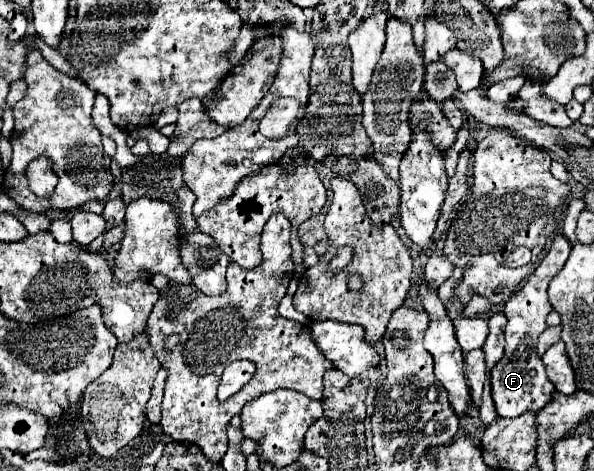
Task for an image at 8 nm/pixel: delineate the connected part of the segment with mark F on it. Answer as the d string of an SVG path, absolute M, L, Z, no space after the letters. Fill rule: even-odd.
M560 234L554 238L552 248L548 250L542 264L530 274L530 278L524 282L522 290L518 290L506 304L504 304L504 316L508 318L506 324L506 352L504 358L494 366L492 370L492 398L498 408L498 414L502 418L516 418L524 412L540 412L548 402L552 402L552 396L556 392L554 384L548 380L544 362L540 360L536 352L536 340L546 330L546 316L550 314L552 306L548 302L548 284L550 280L562 270L570 254L570 242Z

